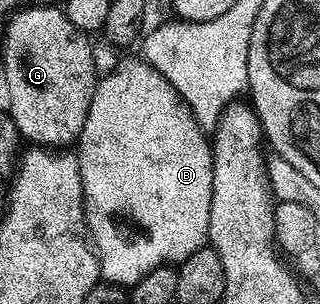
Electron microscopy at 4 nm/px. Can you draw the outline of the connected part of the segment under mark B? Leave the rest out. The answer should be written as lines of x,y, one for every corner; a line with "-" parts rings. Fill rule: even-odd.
142,58
116,63
115,69
106,73
96,83
93,102
89,106
89,114
85,118
85,126
77,141
77,159
81,186
83,187
83,215
87,221
89,239
99,258
99,274
106,283
120,286
130,286
141,282
151,272
164,266
178,266
184,260
190,260
193,253
201,250
208,243
209,210
213,198
213,158
211,157
211,141
208,133
199,127
195,116
186,102
179,97
179,91
174,88
166,77

